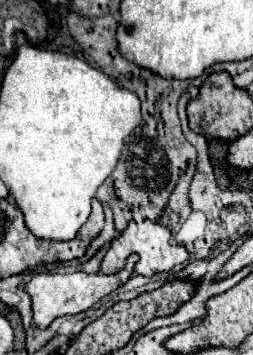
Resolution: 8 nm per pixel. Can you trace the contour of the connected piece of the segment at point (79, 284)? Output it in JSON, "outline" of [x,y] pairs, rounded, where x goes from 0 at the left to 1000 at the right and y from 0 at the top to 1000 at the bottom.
{"outline":[[[522,718],[498,735],[490,758],[474,758],[451,775],[411,775],[411,769],[372,769],[372,775],[356,775],[356,769],[150,769],[150,775],[134,775],[95,808],[95,820],[126,842],[126,904],[134,904],[134,915],[150,915],[158,927],[182,927],[213,899],[229,899],[245,887],[300,887],[300,882],[356,870],[379,848],[395,848],[403,837],[419,837],[427,825],[443,825],[451,814],[466,814],[474,803],[490,803],[514,786],[538,735],[545,735],[545,724]]]}

